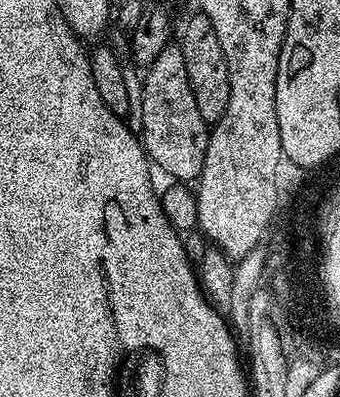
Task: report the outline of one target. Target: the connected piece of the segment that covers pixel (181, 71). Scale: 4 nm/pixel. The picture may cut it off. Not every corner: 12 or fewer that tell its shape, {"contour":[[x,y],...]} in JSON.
{"contour":[[179,44],[145,70],[145,156],[197,180],[211,133]]}

